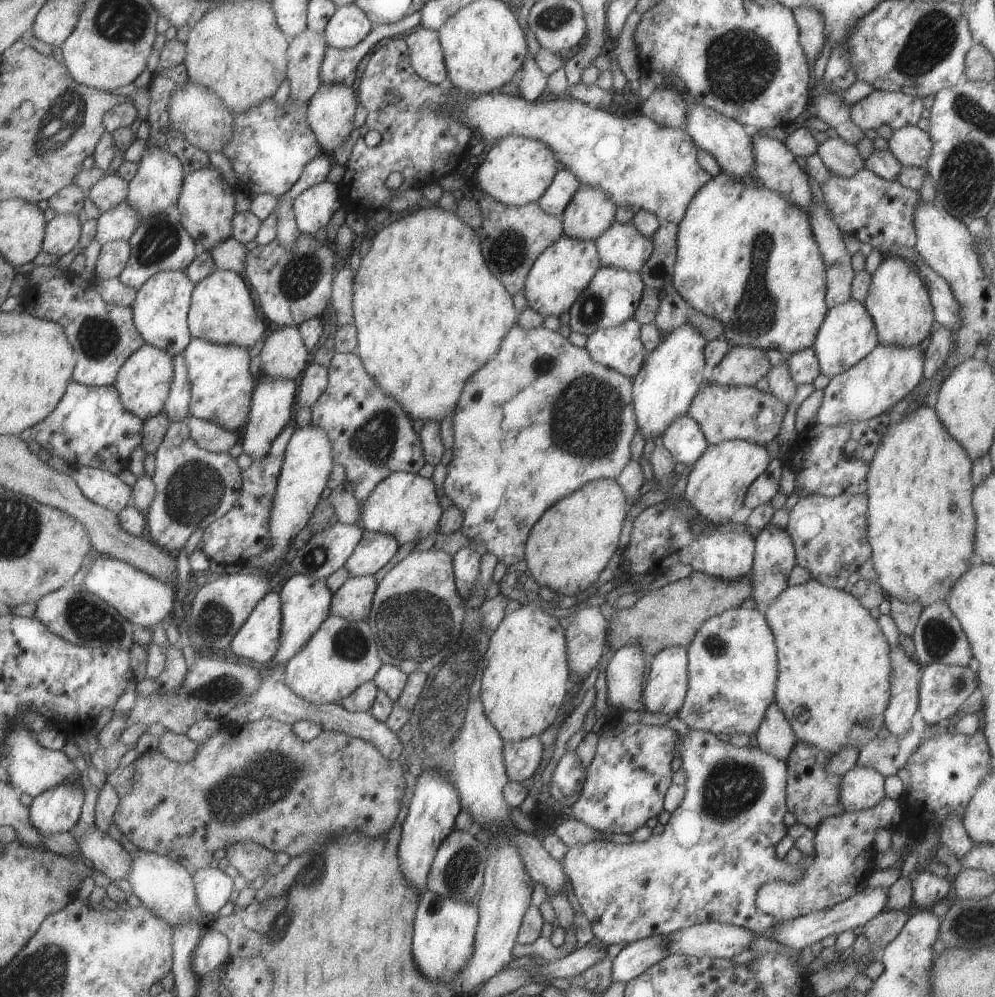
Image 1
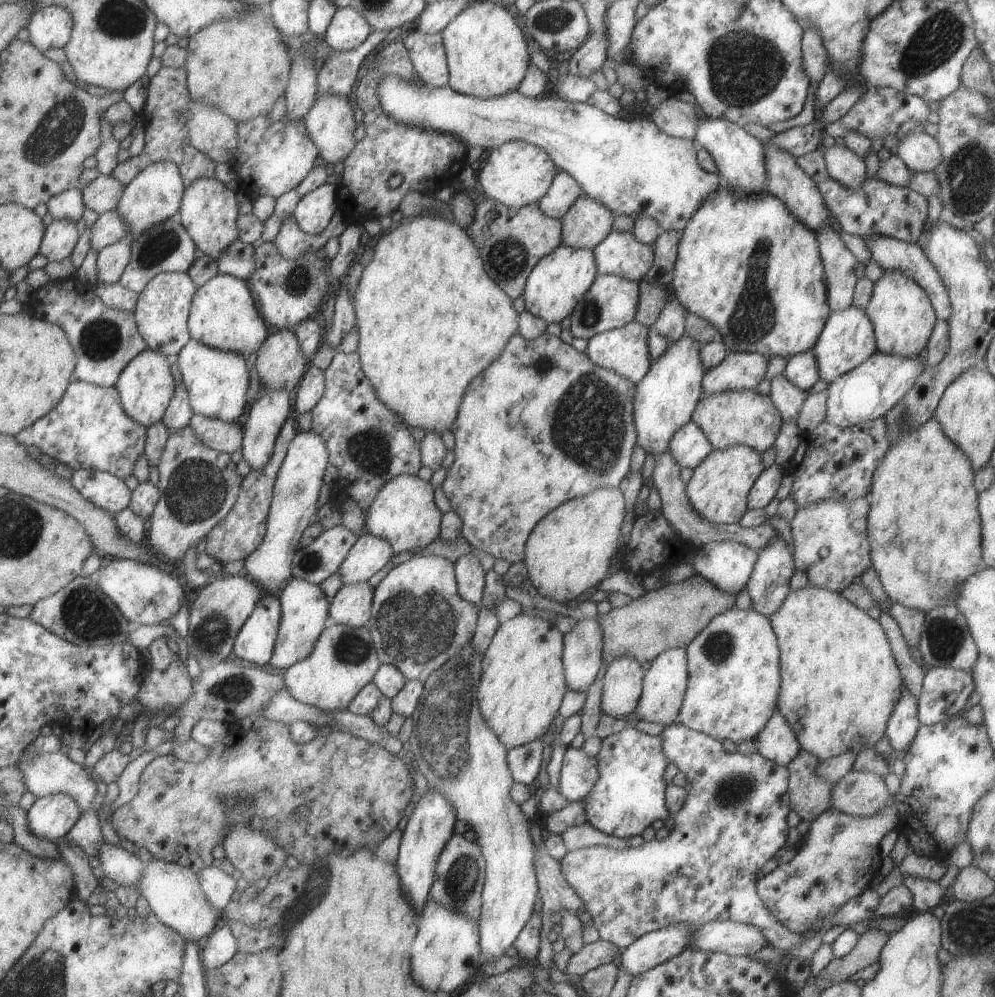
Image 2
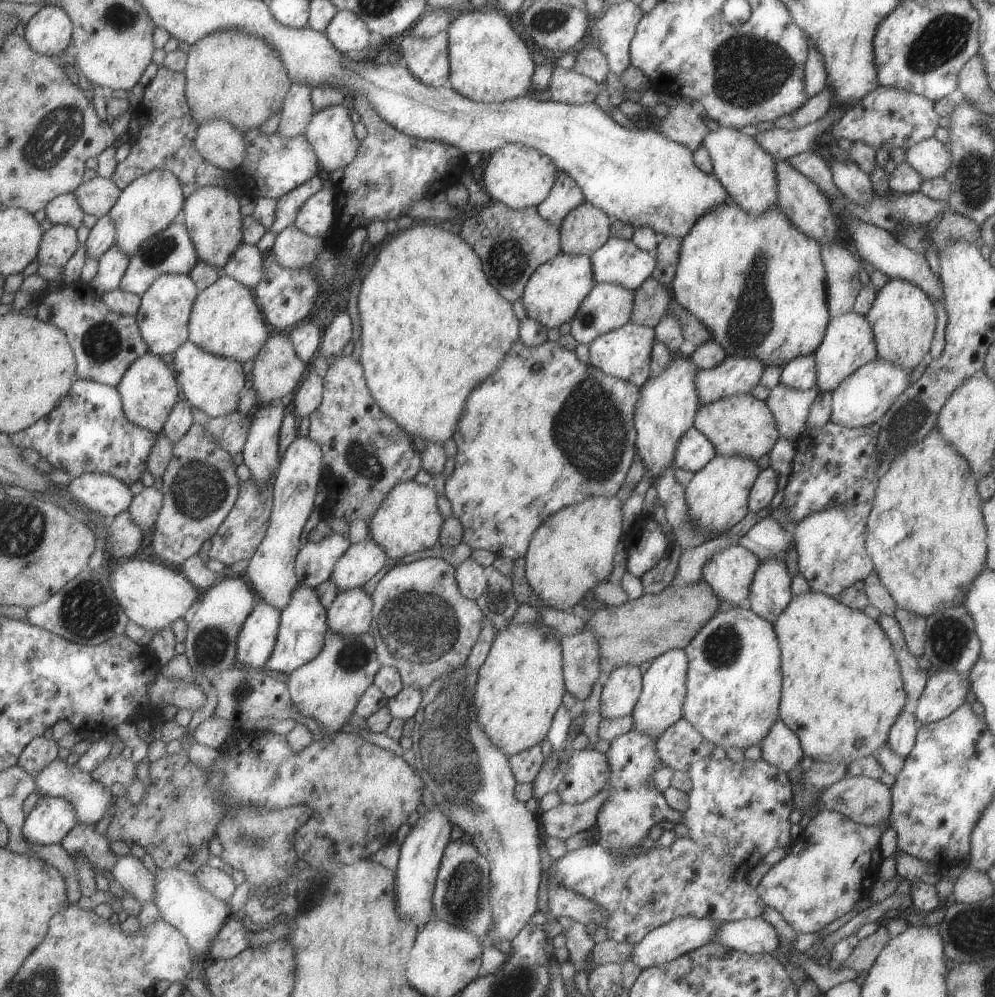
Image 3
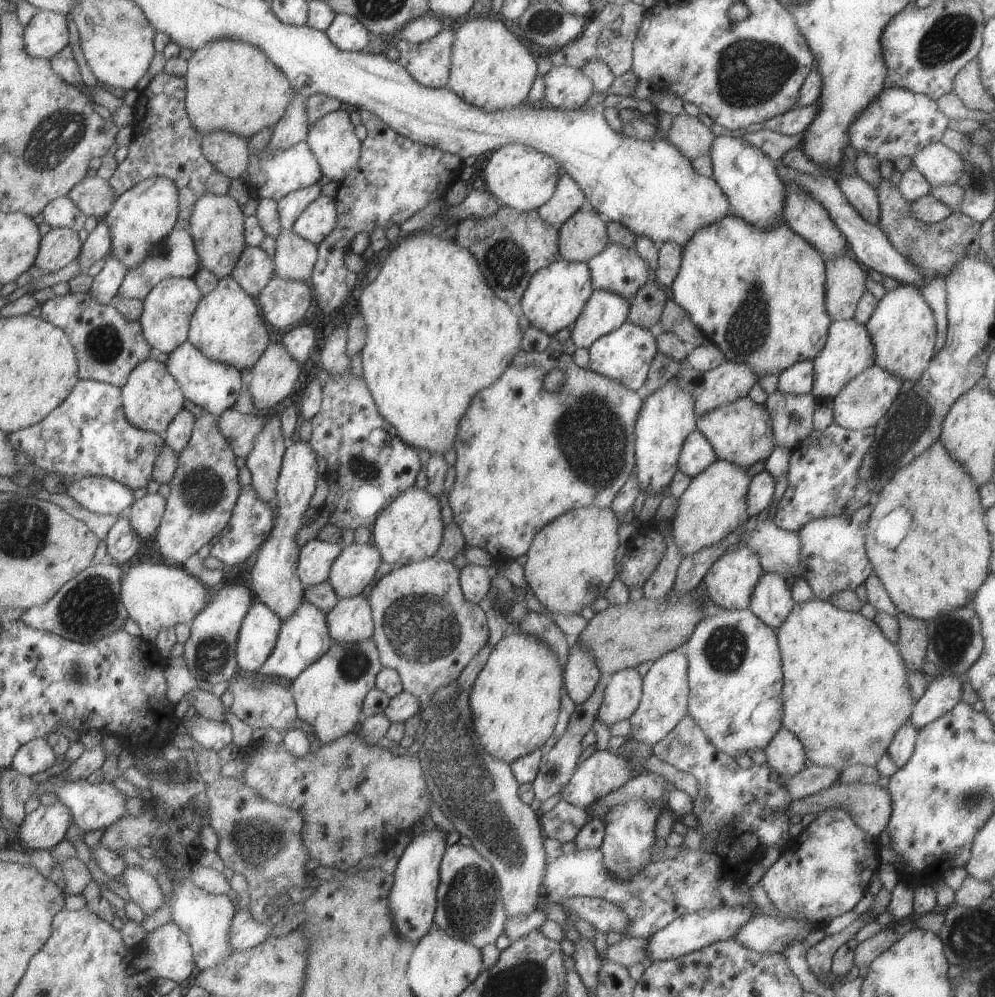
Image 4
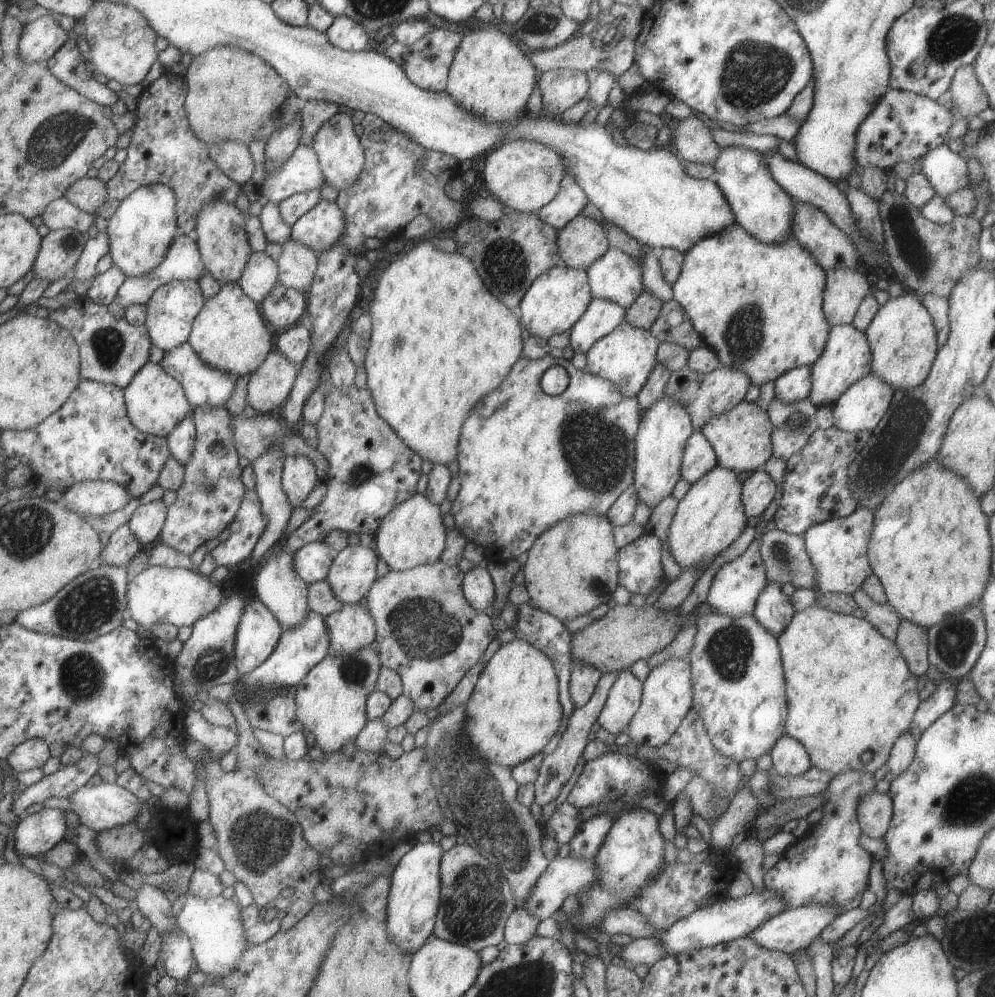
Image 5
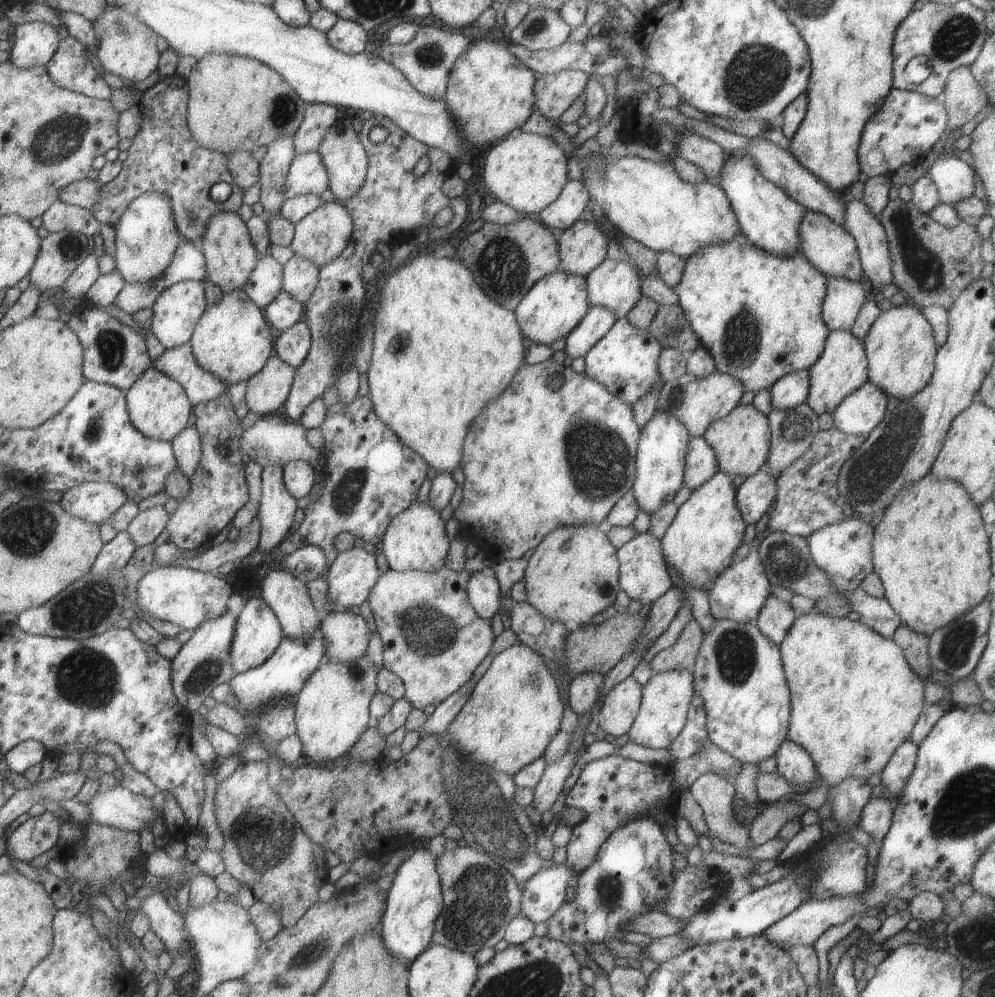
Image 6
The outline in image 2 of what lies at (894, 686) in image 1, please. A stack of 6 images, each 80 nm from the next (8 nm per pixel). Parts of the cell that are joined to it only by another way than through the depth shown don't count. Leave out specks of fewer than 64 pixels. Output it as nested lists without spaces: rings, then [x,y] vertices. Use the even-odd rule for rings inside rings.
[[[902,684],[900,699],[893,707],[884,730],[893,750],[900,755],[909,748],[921,725],[916,714],[916,698]]]

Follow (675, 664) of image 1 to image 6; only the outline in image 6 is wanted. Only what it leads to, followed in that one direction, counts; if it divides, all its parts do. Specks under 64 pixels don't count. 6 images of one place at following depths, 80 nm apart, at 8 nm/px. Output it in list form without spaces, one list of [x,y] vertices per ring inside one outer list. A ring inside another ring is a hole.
[[[673,669],[653,673],[642,686],[640,707],[626,732],[628,740],[647,748],[668,749],[679,731],[685,726],[688,706],[694,695],[693,679],[690,670]]]

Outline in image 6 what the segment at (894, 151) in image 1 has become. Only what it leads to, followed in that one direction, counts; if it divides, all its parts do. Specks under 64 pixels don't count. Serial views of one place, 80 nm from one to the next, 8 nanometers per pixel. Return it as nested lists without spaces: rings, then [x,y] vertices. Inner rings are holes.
[[[943,152],[932,162],[927,175],[935,183],[941,203],[953,207],[960,200],[973,196],[974,170],[955,153]]]

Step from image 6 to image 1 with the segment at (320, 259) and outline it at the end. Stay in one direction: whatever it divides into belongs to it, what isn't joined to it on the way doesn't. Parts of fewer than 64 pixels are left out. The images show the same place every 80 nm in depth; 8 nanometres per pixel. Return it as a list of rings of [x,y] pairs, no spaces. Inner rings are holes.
[[[323,181],[292,200],[296,225],[301,233],[313,235],[319,228],[326,228],[340,205],[338,189],[337,184]]]

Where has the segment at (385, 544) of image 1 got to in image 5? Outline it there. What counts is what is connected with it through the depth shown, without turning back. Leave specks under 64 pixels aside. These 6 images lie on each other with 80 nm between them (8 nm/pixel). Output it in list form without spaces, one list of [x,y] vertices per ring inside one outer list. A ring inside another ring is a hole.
[[[347,545],[342,551],[333,553],[332,561],[325,580],[331,592],[343,605],[355,605],[368,593],[371,583],[376,579],[375,562],[378,556],[374,551],[359,545]]]

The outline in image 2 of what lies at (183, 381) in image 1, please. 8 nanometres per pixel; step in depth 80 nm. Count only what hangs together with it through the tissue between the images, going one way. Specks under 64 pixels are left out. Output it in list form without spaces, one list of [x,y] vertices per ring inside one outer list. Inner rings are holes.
[[[171,362],[171,368],[175,370],[175,378],[177,378],[177,387],[174,388],[174,395],[171,397],[170,403],[161,417],[161,422],[166,426],[166,429],[172,433],[188,425],[191,415],[194,413],[191,410],[187,391],[183,386],[182,380],[179,380],[178,366]]]

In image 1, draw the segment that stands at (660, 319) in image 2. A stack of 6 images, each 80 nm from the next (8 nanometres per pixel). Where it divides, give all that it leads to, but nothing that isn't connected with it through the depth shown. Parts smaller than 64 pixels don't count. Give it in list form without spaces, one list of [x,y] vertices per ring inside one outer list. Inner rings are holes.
[[[670,285],[660,292],[660,303],[653,324],[664,335],[687,322],[689,306]]]

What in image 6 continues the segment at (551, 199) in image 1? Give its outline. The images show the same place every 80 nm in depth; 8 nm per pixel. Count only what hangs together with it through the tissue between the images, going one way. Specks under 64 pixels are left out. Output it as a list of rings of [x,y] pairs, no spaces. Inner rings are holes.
[[[567,180],[559,196],[549,206],[542,208],[536,217],[558,234],[578,220],[589,199],[590,196],[581,180]]]

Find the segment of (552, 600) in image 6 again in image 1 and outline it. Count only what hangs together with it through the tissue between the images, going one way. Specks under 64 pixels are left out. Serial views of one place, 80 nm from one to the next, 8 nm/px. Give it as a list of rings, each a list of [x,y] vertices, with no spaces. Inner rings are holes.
[[[611,479],[585,483],[551,505],[531,527],[524,544],[524,561],[533,580],[557,595],[577,597],[597,580],[617,549],[627,510],[623,490]]]

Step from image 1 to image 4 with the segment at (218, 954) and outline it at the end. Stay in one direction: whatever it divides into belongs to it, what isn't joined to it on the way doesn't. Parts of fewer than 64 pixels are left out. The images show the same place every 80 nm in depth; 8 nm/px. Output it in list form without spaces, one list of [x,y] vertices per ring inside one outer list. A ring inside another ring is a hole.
[[[245,905],[234,912],[230,926],[230,940],[233,951],[242,951],[263,942],[270,934],[274,919],[258,923]]]

